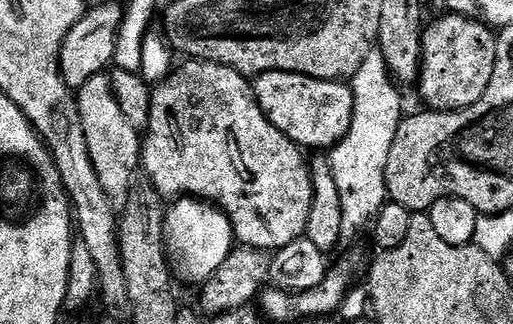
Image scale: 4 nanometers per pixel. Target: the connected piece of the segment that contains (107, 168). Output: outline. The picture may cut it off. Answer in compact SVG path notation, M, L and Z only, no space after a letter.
M102 73L91 77L82 87L76 88L75 96L79 117L82 118L83 132L87 139L87 150L94 166L95 174L103 185L103 193L114 205L124 204L125 198L135 186L133 174L141 167L142 132L127 122L127 117L119 110L119 101L111 89L109 75Z

